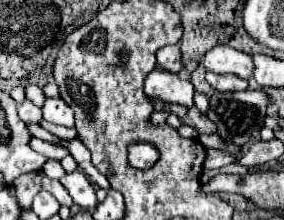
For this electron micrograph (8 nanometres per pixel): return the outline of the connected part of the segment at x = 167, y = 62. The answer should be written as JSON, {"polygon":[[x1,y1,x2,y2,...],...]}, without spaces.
{"polygon":[[165,46,157,52,157,64,163,70,171,70,171,72,181,72,183,64,181,64,181,50,179,46]]}

